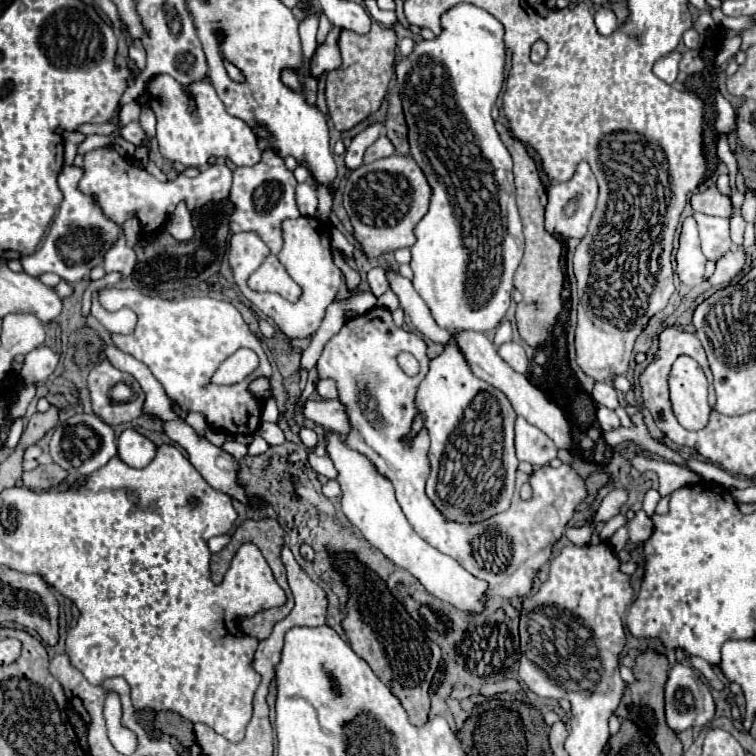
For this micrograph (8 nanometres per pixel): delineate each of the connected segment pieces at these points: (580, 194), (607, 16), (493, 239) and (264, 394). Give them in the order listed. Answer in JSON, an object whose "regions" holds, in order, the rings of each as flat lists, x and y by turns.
{"regions":[[[581,161,577,165,575,175,565,183,551,185,547,189,547,195,549,195,549,201,545,207,545,229,553,237,581,239,587,233,587,225,589,225,591,213,593,213,595,203,597,203,597,181,595,181,595,175,591,173,589,165,585,161]],[[607,7,599,9,595,13,595,25,597,25,597,31,601,35,611,35,615,29,617,29,617,19,615,19,615,13]],[[457,3,449,11,441,15,441,33,435,39,429,41,417,41,411,55,403,57,395,65,395,75,397,75,397,89,401,93,401,103,403,103,403,113,407,121,407,139,409,139,410,155,417,161,421,171,425,173,425,179,431,187,431,203,429,211,425,217,417,223,415,227,415,245,411,247,411,269,413,269,413,287,419,293,419,297,427,303,431,309,433,319,437,321,439,327,447,331,493,331,499,327,501,319,505,317,511,301,511,291,513,291,513,275,515,269,521,263,523,257,523,233,521,233,521,219,517,213,515,205,515,183,513,183,513,173,511,173,511,155,503,141,499,139,499,133,495,131,495,123,491,117,491,109,501,93,503,81,505,81,505,29,501,21,497,21,491,13,487,13,481,7,475,7,471,3]],[[257,377,249,383,249,391,259,399,259,401,267,401,271,397,271,381,267,377]]]}

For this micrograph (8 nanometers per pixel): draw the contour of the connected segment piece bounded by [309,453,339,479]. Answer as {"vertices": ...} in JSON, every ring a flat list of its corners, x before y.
{"vertices":[[309,453,309,463,311,463,311,467,319,473,319,475,325,475,325,477,329,477,329,479,337,479,337,469,335,469,335,465,333,465,333,461,329,459,328,456,317,457,317,455,313,455,313,453]]}

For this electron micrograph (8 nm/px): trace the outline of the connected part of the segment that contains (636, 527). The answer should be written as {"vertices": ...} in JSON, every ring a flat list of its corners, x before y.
{"vertices":[[639,509,627,527,629,527,629,541,631,543,643,543,643,541,647,541,647,537,651,537,653,521,643,509]]}

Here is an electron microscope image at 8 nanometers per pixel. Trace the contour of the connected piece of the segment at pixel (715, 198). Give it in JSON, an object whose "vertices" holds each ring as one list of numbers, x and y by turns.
{"vertices":[[711,185,709,189,691,195,689,205,693,211,701,211,705,215,715,215,715,217,729,217,731,215,731,199,725,197,717,185]]}

